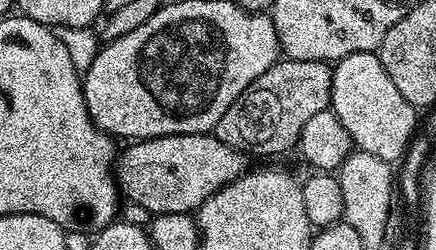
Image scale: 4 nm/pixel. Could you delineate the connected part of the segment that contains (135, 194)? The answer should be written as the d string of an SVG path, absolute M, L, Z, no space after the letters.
M216 134L208 135L164 135L154 139L133 141L118 154L115 164L115 174L118 188L123 189L123 195L137 207L149 211L150 216L163 213L193 213L202 207L219 189L223 189L231 181L238 179L247 170L246 152L239 151L229 143L217 139Z

